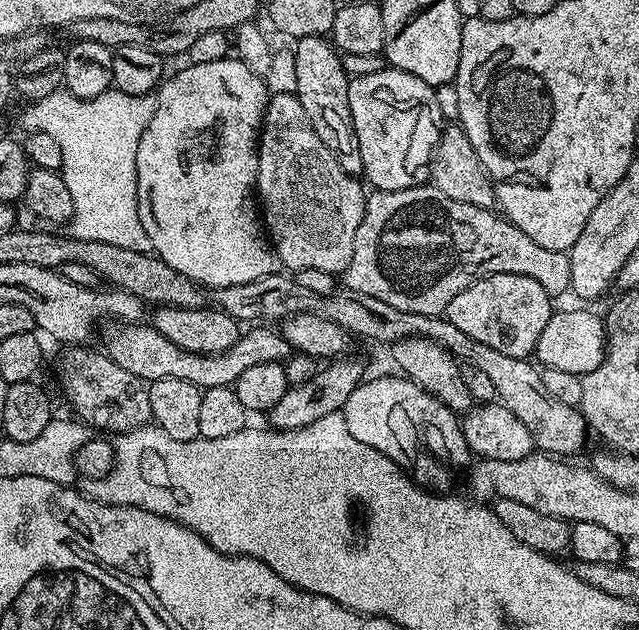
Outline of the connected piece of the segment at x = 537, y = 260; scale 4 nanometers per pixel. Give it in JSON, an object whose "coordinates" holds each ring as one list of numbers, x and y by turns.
{"coordinates":[[432,184,424,186,412,186,411,188,399,188,398,190,373,190,365,199,365,215,359,224,359,232,355,232,355,248,351,252,351,264,343,271,345,278,344,289,363,298,374,298,383,300,383,304,391,304,391,308,399,308,399,312,415,312,423,316,436,318,444,315,446,308,473,282,478,282,480,278,485,278,489,274,514,274,515,276,531,276,531,280,539,280,543,288,550,296,557,294,569,294,571,290,571,260,564,250,552,250,542,248,540,244,535,244,527,232,519,232,515,224,511,224,508,218,493,210,475,208,475,204,463,204,463,200,451,200,451,196,443,196,439,188]]}

